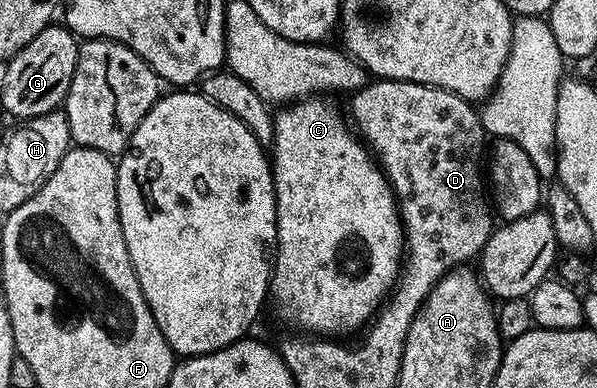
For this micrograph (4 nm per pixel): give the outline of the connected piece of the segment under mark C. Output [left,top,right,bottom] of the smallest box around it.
[270,96,406,336]

